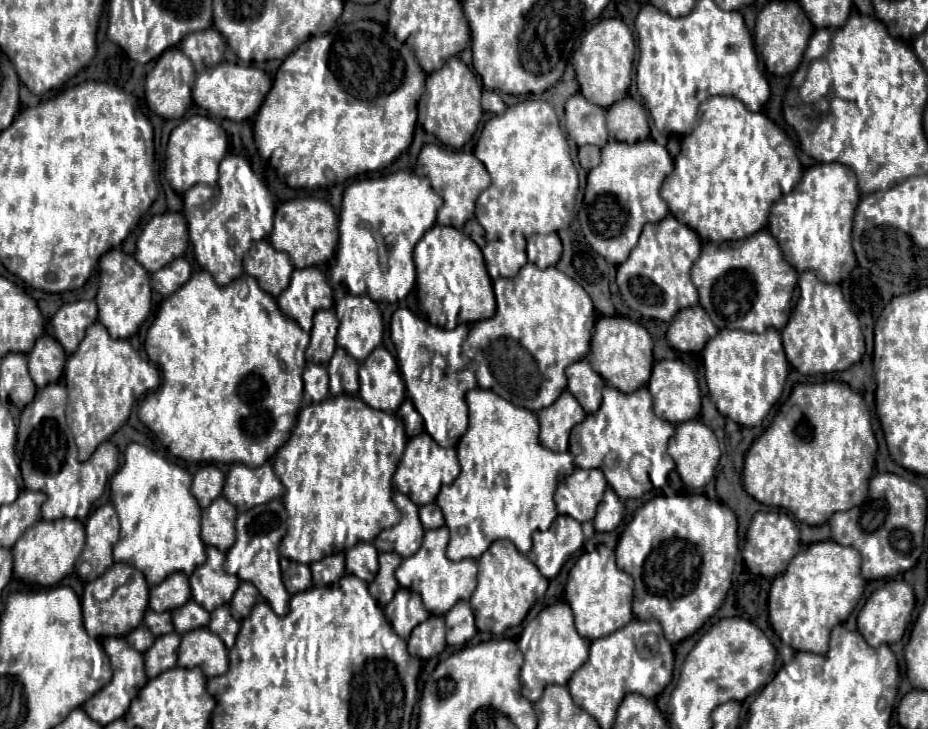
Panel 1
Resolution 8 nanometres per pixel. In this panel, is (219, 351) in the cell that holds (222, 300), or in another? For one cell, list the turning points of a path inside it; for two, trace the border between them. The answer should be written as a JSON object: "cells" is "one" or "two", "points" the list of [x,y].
{"cells":"one","points":[[220,343]]}

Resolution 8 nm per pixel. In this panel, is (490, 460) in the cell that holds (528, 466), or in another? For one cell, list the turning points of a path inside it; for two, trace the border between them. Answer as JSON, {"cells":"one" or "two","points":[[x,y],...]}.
{"cells":"one","points":[[511,440],[493,448]]}

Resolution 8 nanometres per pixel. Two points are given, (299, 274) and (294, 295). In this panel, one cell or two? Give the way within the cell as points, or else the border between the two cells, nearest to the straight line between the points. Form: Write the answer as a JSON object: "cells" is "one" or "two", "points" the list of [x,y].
{"cells":"one","points":[[297,285]]}

